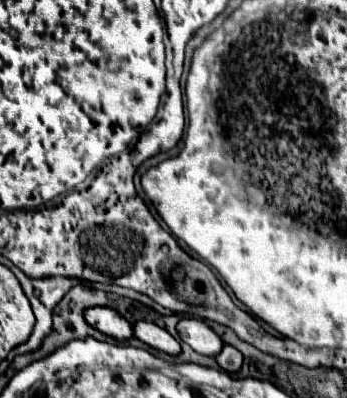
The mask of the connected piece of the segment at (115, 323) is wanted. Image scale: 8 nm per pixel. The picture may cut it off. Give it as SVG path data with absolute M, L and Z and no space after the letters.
M94 306L94 308L88 308L84 316L90 326L98 328L102 334L108 334L116 340L128 340L134 336L132 324L112 308Z

